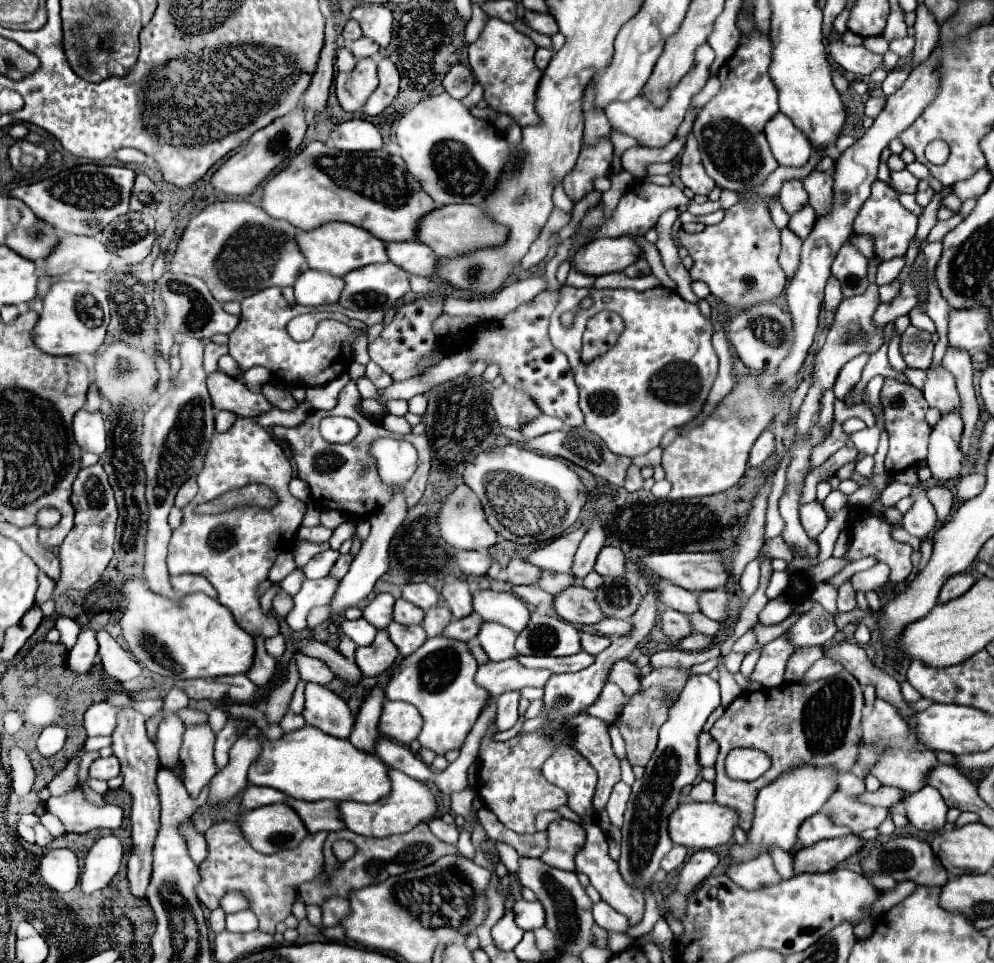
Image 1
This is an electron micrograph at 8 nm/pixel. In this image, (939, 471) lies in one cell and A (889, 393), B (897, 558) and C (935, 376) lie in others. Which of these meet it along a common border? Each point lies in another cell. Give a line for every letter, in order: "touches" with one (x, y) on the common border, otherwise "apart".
A: touches (928, 443)
B: apart
C: touches (950, 412)

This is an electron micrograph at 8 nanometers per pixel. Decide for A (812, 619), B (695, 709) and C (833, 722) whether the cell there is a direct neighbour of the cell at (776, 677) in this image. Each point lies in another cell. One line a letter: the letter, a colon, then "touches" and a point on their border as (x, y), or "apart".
A: touches (790, 642)
B: apart
C: touches (773, 687)

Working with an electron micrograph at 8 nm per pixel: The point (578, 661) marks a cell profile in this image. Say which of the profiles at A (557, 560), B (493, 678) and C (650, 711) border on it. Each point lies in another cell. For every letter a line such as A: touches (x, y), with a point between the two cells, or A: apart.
A: apart
B: touches (532, 668)
C: apart

